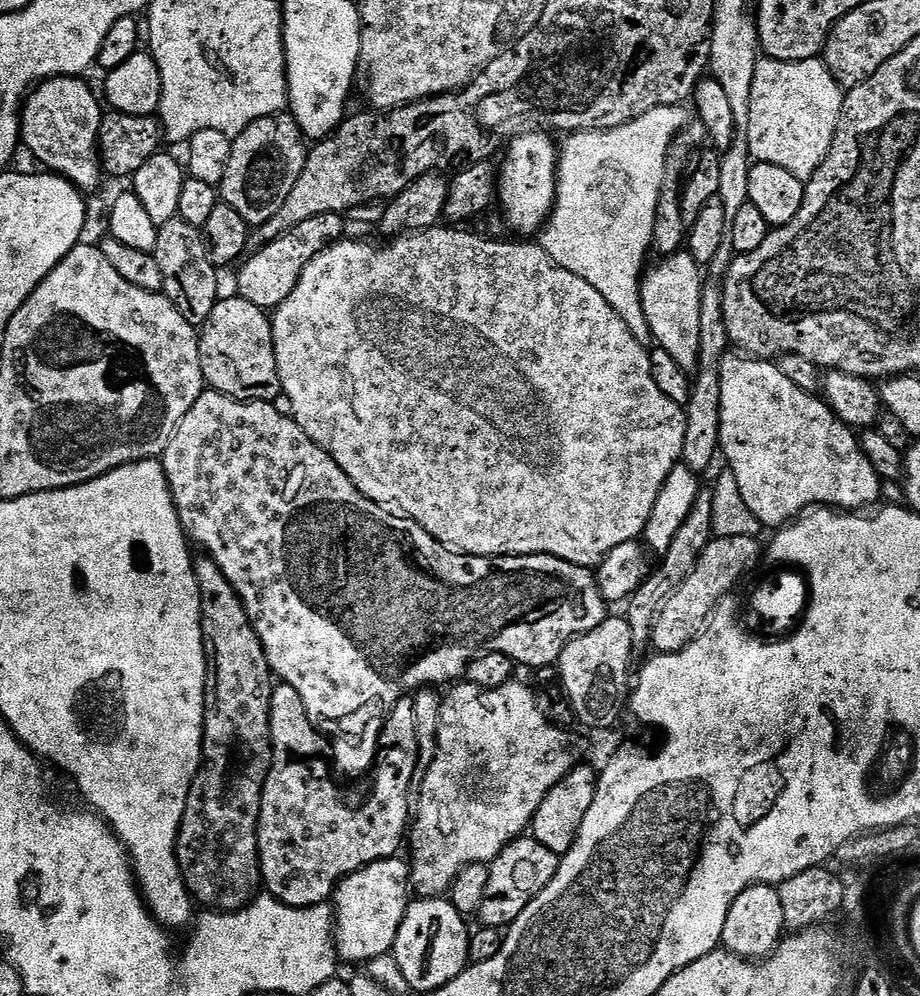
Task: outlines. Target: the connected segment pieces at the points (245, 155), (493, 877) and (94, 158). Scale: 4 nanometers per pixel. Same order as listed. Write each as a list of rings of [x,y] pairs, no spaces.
[[[287,111],[258,118],[258,122],[250,122],[250,126],[232,140],[230,162],[226,162],[226,174],[218,186],[219,195],[223,203],[242,214],[249,226],[270,222],[270,218],[278,214],[282,202],[286,202],[294,182],[298,182],[307,157],[304,131]]]
[[[534,838],[511,840],[488,864],[486,892],[478,909],[479,923],[486,928],[507,929],[518,918],[518,914],[526,910],[529,902],[550,883],[559,865],[560,856],[546,850],[542,842]]]
[[[55,76],[39,81],[29,91],[20,110],[20,139],[23,147],[32,151],[33,158],[44,164],[40,166],[66,177],[81,192],[91,194],[102,177],[98,145],[105,109],[101,97],[92,93],[86,81],[78,76]]]

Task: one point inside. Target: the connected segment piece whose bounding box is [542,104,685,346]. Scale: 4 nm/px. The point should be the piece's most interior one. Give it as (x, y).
(607, 182)

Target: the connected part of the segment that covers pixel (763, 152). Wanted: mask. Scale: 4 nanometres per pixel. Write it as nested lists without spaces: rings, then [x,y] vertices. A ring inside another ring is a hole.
[[[757,59],[754,86],[750,86],[750,114],[748,115],[748,154],[753,161],[782,166],[794,178],[807,182],[816,173],[834,142],[840,111],[844,105],[845,89],[830,74],[823,59],[785,60]]]

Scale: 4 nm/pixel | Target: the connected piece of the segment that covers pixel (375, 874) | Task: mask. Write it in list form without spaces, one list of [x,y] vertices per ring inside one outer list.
[[[400,858],[379,860],[358,869],[354,874],[344,877],[336,886],[330,901],[334,909],[334,947],[337,957],[348,964],[367,965],[380,955],[391,953],[398,936],[398,926],[402,926],[402,918],[410,903],[410,868]]]

